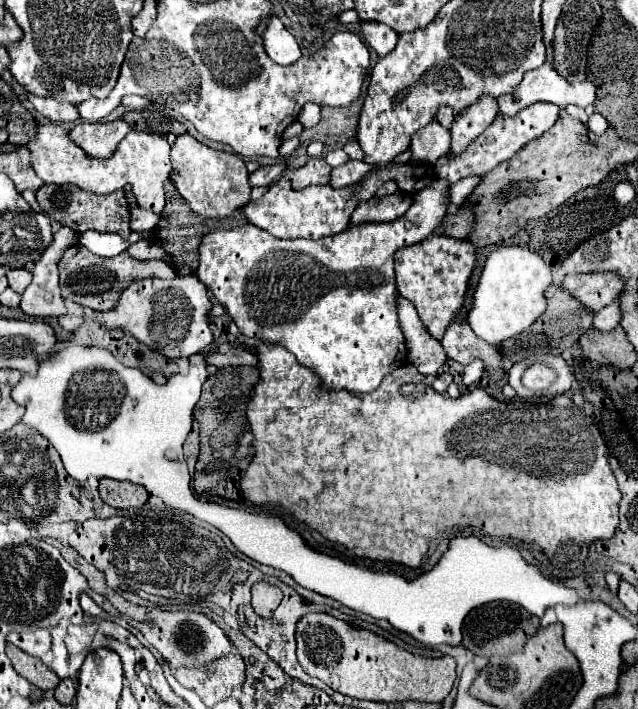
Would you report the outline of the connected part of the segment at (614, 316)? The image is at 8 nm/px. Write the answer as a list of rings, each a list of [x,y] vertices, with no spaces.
[[[611,303],[607,307],[603,307],[595,317],[593,317],[593,327],[599,331],[613,331],[619,325],[621,319],[621,311],[619,311],[619,303]]]

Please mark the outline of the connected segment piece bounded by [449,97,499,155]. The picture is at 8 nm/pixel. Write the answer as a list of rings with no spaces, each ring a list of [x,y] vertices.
[[[481,97],[481,101],[465,109],[465,113],[457,113],[451,129],[451,153],[463,153],[465,145],[475,141],[493,123],[497,113],[497,101],[491,97]]]

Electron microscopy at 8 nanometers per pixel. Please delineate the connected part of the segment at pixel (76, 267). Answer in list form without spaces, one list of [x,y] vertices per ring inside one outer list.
[[[83,245],[69,247],[59,261],[59,285],[61,285],[63,299],[75,301],[75,303],[91,307],[95,311],[109,311],[117,303],[117,297],[121,295],[121,291],[125,287],[129,287],[137,279],[147,279],[147,277],[173,279],[175,269],[171,265],[167,265],[165,261],[157,261],[157,259],[153,259],[153,261],[133,259],[127,251],[119,253],[117,257],[103,259],[99,255],[93,255]]]

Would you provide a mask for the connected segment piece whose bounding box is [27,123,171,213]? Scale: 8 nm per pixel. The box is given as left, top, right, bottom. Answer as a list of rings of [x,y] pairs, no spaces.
[[[51,123],[51,125],[39,125],[35,139],[27,147],[31,151],[33,169],[45,183],[55,183],[55,185],[75,183],[81,189],[93,191],[99,195],[113,193],[115,189],[121,189],[125,183],[131,183],[139,207],[149,209],[153,213],[163,211],[163,205],[165,205],[163,183],[165,179],[169,179],[169,173],[171,173],[171,161],[169,161],[171,145],[163,135],[131,131],[119,143],[113,157],[97,161],[97,159],[85,157],[85,153],[81,153],[81,149],[73,145],[73,141],[69,141],[69,131],[65,127]]]

